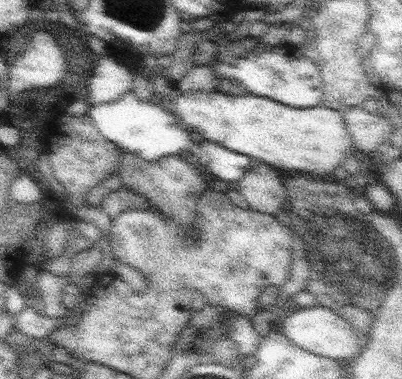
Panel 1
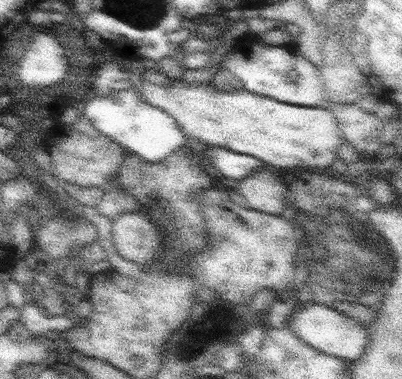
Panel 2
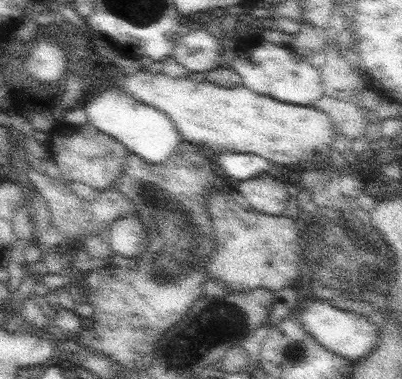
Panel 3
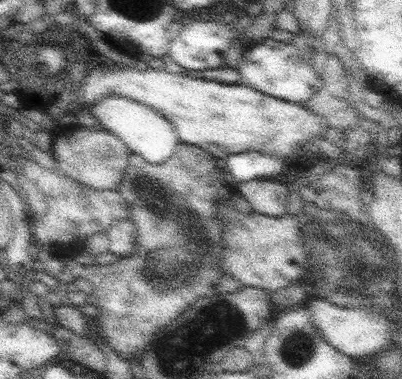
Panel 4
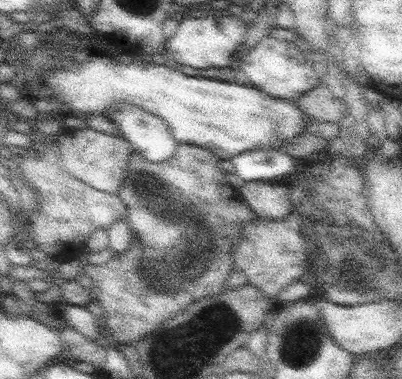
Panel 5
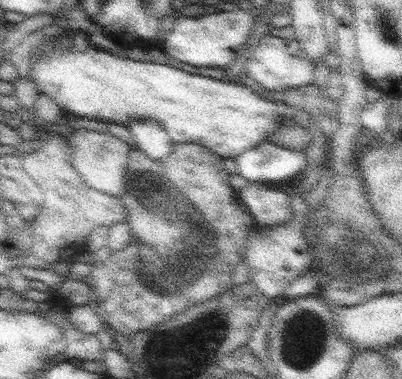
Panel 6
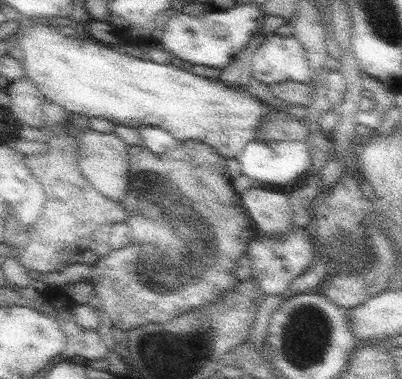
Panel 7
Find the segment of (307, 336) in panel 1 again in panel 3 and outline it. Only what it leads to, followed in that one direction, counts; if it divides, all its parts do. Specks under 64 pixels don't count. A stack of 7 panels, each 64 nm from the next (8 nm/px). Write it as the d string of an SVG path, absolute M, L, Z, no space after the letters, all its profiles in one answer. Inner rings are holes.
M315 300L311 306L299 308L301 314L301 324L305 328L305 334L309 334L315 344L321 344L323 348L331 350L337 356L343 356L347 360L361 360L367 354L371 354L371 350L377 346L379 342L379 332L381 332L381 324L371 324L369 318L363 318L359 314L351 314L349 310L339 310L327 302Z

